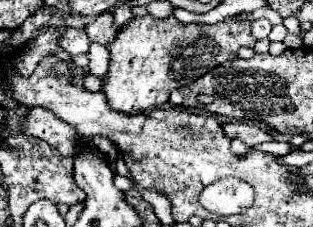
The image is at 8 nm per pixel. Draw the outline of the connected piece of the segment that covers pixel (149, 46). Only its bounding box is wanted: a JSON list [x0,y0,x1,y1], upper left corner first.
[101,17,255,115]

